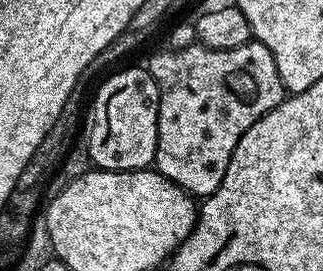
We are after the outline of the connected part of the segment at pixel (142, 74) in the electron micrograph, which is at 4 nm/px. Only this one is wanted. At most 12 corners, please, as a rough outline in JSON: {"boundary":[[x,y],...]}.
{"boundary":[[111,71],[92,96],[90,163],[140,172],[156,154],[158,84]]}

